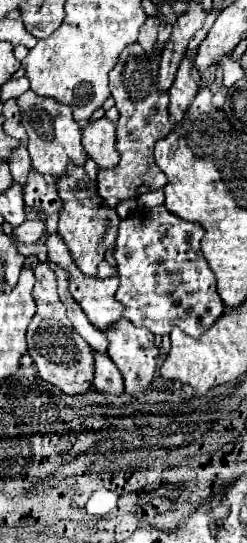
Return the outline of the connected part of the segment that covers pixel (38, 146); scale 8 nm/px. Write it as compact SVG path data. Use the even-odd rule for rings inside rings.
M32 90L18 96L16 102L20 108L20 122L28 132L28 152L36 172L58 178L66 172L68 162L84 164L86 152L80 142L80 126L72 118L72 108L68 108L68 104L60 104L58 100L38 96Z

